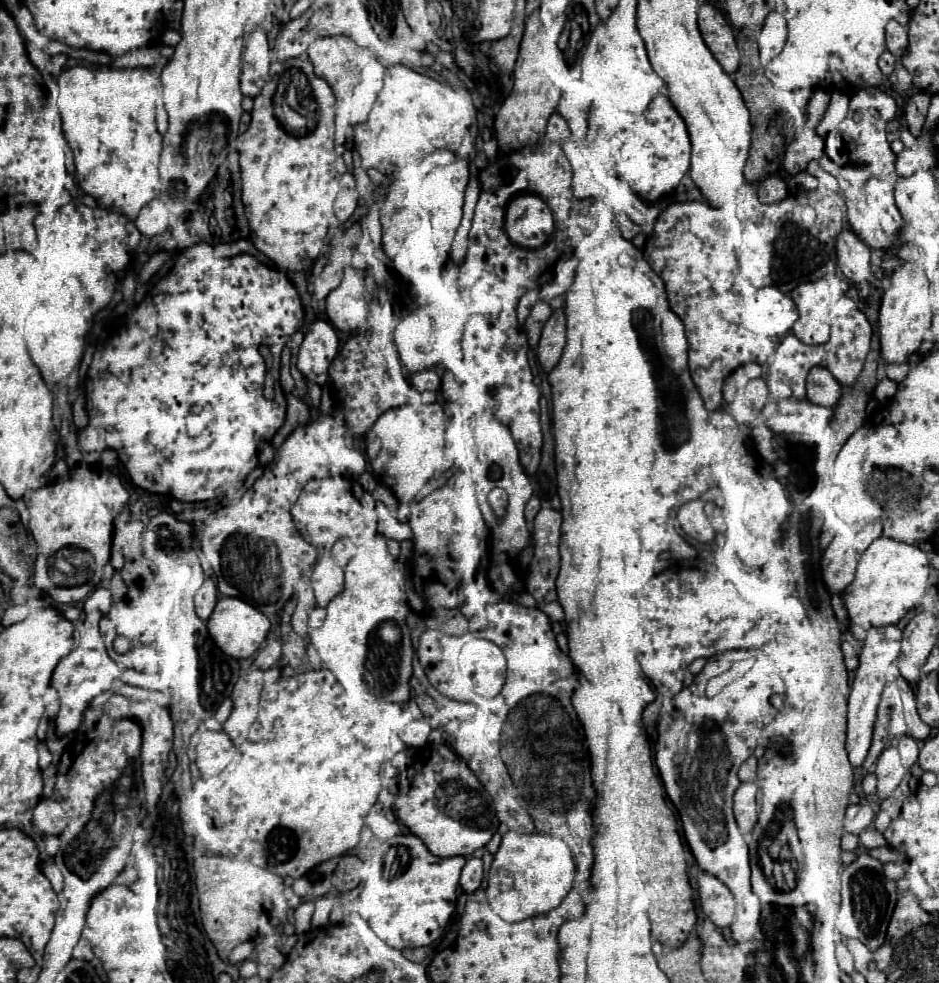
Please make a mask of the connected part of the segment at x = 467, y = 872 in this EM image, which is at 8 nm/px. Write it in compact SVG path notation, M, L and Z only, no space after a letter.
M470 859L462 871L460 887L464 893L474 893L480 887L480 881L482 881L482 861Z

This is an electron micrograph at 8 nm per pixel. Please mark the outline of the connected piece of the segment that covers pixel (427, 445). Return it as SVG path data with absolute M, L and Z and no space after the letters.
M436 401L424 405L402 405L380 415L366 435L366 451L374 469L374 477L398 497L400 503L410 505L420 489L436 477L444 459L446 447L446 415Z

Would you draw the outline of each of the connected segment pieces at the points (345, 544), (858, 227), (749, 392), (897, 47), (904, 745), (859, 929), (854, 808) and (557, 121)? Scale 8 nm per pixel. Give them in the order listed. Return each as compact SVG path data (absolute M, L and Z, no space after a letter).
M342 537L342 539L338 539L338 541L334 543L334 547L332 547L332 559L334 559L340 567L344 567L346 561L348 561L352 555L356 555L356 545L354 545L350 539Z
M868 177L862 185L862 197L860 199L848 199L846 201L846 213L848 213L848 221L854 227L856 235L860 235L868 247L874 249L884 249L890 245L894 231L902 225L902 217L896 213L894 209L894 201L892 201L892 187L894 181L892 179L880 179L880 177Z
M760 377L760 379L750 381L750 383L744 387L744 397L746 397L746 401L748 401L750 405L754 405L756 409L760 409L760 407L768 401L768 397L770 397L766 379Z
M892 19L890 23L886 23L886 49L898 57L904 45L906 45L906 27Z
M902 737L900 743L898 743L898 751L900 751L900 757L904 761L904 765L914 765L918 761L918 753L920 753L920 743L918 739L914 737Z
M870 853L858 855L850 865L844 867L842 873L842 909L836 919L836 929L844 939L856 939L864 943L872 953L882 947L886 941L886 927L894 913L894 905L898 901L898 891L892 881L884 875L882 863L874 859Z
M850 803L848 805L846 821L844 821L844 827L848 833L860 835L860 831L870 827L872 821L874 821L874 811L868 803Z
M558 113L550 115L550 119L548 119L548 129L546 129L546 135L548 135L552 141L556 141L556 143L562 143L562 141L568 137L568 127L566 127L564 119L562 119Z

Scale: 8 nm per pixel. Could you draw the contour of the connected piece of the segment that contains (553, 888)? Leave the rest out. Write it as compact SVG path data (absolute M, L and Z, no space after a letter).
M510 829L504 833L500 851L494 857L485 891L492 909L502 919L520 921L536 913L546 913L550 911L550 907L554 909L572 889L576 877L574 871L574 855L570 855L570 847L566 841L540 831L520 833Z

